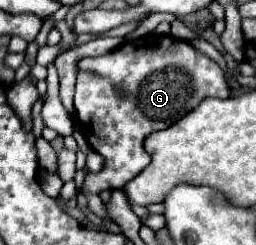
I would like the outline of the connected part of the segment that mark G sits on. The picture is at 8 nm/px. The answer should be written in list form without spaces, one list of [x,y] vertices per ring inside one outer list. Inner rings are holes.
[[[153,33],[135,41],[125,41],[107,55],[81,59],[75,111],[79,123],[83,123],[81,131],[85,139],[93,151],[105,159],[105,167],[99,173],[89,173],[83,187],[91,193],[123,189],[151,163],[149,153],[143,147],[149,133],[177,123],[205,97],[229,95],[223,69],[213,59],[193,49],[187,41],[169,35],[159,37]],[[121,91],[127,95],[123,97]]]

